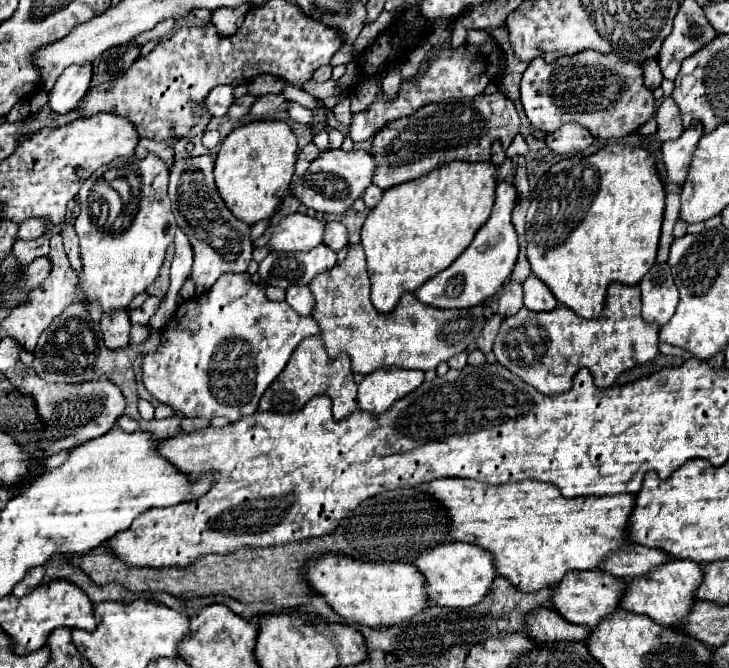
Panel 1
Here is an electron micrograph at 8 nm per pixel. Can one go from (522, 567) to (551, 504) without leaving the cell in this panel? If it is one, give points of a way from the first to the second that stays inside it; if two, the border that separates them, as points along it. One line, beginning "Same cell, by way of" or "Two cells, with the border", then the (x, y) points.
Same cell, by way of (537, 567), (549, 550), (565, 522)

